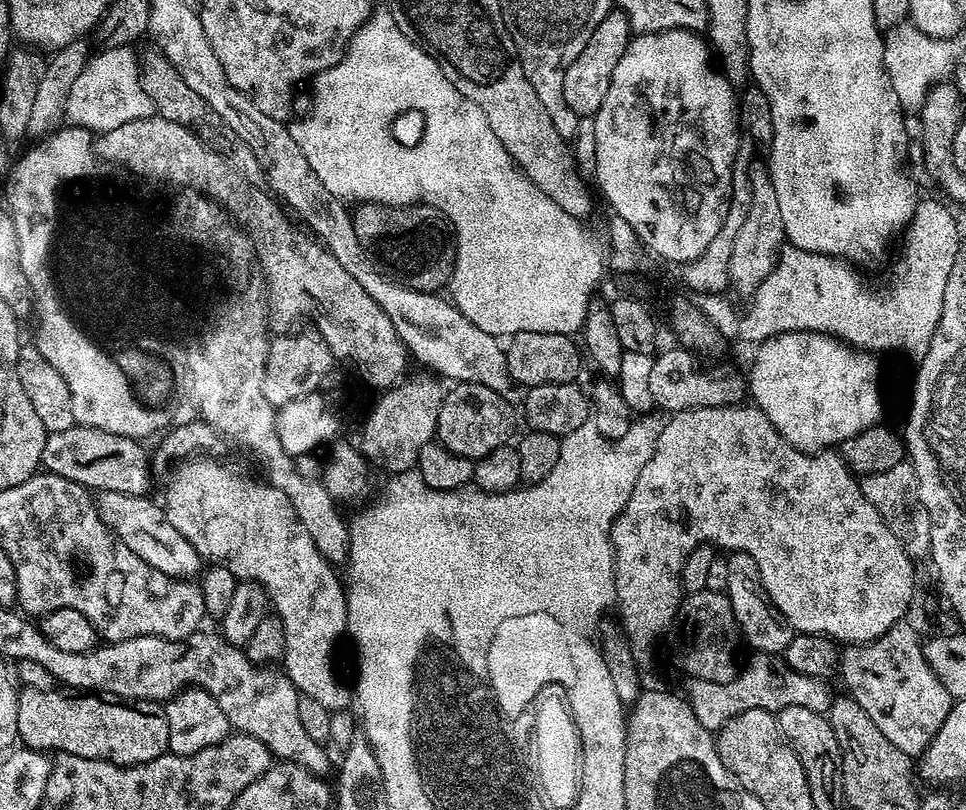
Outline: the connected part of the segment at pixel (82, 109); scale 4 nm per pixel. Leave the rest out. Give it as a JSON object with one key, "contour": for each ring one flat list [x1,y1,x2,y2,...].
{"contour":[[105,47,105,52,100,52,89,59,88,65,78,74,74,86,70,90,70,98,66,102,66,120,69,125,86,128,93,134,101,134,114,130,114,126,122,126,122,122,134,122,138,118,153,115,152,99,140,81,140,62,137,53,131,52,131,47,114,48]]}

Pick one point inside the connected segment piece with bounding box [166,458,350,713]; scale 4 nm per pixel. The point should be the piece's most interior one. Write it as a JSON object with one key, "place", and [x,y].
{"place":[251,529]}

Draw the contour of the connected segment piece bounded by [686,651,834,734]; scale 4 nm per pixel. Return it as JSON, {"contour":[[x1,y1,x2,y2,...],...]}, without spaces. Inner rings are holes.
{"contour":[[771,652,751,653,748,665,737,671,736,677,730,682,706,682,705,680,689,679,686,699,694,710,694,718,706,726,713,734,719,732,730,718,738,714,746,714,746,710,766,710,777,713,786,706,806,706,806,710,827,713,832,707,834,693,831,692,829,681,818,678,806,678,806,674,798,674,790,670,779,655]]}

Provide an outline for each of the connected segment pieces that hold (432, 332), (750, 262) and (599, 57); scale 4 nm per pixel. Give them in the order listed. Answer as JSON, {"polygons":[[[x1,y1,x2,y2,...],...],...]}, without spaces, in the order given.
{"polygons":[[[380,270,376,271,376,280,368,284,366,294,386,311,395,332,415,361,417,359,446,376,451,383,487,386,495,392,509,391,512,379,505,358,505,347,497,337,474,326,449,299,443,299,439,293,407,288]],[[764,164,754,165,754,202,750,214,743,223,742,230,735,239,734,252,729,260,729,281,731,287,737,288,744,298,751,297,756,287,772,273,776,258,781,248,785,247,784,227,782,226,782,209,778,207,778,194,774,194,772,179]],[[614,8,598,24,598,29,591,34,590,41,586,44,586,50,582,50,582,54,578,54,578,58,572,63,562,82,562,94,566,98,566,106,570,106,570,110,574,110,576,116,594,116,601,108,606,93,610,90,614,70,620,58,625,54,632,33,629,20,624,12]]]}

